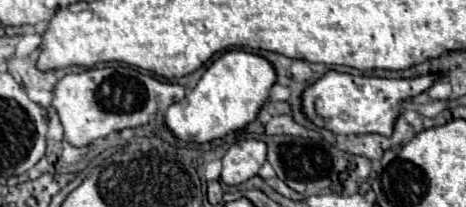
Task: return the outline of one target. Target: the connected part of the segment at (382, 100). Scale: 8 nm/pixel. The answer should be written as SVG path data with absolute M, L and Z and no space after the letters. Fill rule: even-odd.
M330 70L320 80L310 84L302 92L302 112L304 116L320 128L326 128L334 134L382 134L390 136L392 128L402 112L402 104L406 100L388 100L404 90L424 92L428 90L442 74L424 74L418 78L366 78L364 75L354 76L344 72ZM422 78L422 80L420 80Z

